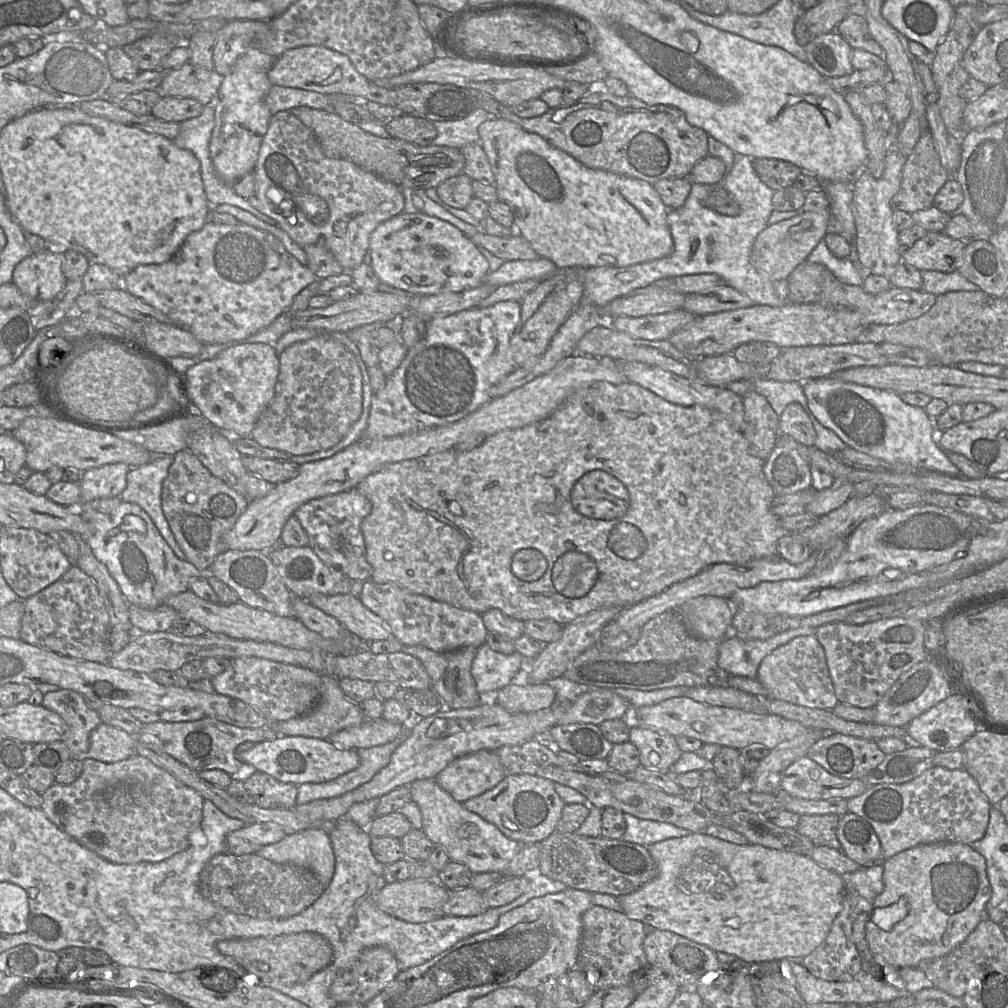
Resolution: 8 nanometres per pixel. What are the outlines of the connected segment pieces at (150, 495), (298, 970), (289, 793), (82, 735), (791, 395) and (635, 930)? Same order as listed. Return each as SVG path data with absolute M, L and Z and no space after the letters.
M166 455L156 457L145 465L130 467L126 487L119 497L125 502L139 505L152 519L175 555L181 560L186 560L169 527L161 504L162 484L172 461L173 456Z
M300 932L277 937L255 937L221 940L217 950L233 958L246 971L255 974L261 982L285 985L303 983L327 967L333 960L333 950L323 936L314 932Z
M260 771L252 773L243 784L251 797L251 803L259 807L291 809L296 806L296 784L281 782Z
M60 688L44 694L42 705L59 714L68 726L64 743L71 757L82 756L90 745L91 732L100 725L99 712L90 708L82 694Z
M755 378L731 382L729 383L728 388L741 396L750 391L755 391L758 394L763 395L778 417L790 403L798 403L803 409L807 408L806 400L803 396L804 391L802 383L800 382L781 382Z
M593 905L582 917L582 935L577 968L589 974L596 991L631 984L633 973L648 964L643 940L648 931L645 924L630 919L623 911Z

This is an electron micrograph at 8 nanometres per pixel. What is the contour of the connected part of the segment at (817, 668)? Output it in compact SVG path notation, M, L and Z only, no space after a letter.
M816 635L796 637L785 645L779 646L761 661L757 672L756 679L768 690L768 697L770 698L809 708L831 711L839 703L829 674L825 651Z

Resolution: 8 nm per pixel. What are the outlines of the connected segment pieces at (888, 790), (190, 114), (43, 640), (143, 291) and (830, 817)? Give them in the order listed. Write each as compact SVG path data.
M934 766L903 784L871 786L862 795L847 801L849 812L865 819L876 832L885 859L921 844L957 842L970 845L984 837L992 806L965 769L948 770L940 766Z
M162 96L153 107L151 114L164 121L182 122L199 116L204 107L192 98Z
M72 564L57 581L24 599L20 639L64 656L108 663L113 653L108 642L111 627L95 583L78 565Z
M207 221L202 229L187 236L176 254L167 262L162 264L139 265L131 272L122 277L122 287L131 295L143 300L147 304L160 310L169 317L173 325L189 331L201 344L225 344L241 343L251 335L271 325L292 304L294 298L309 284L318 278L308 265L302 265L291 255L272 233L257 229L245 223L237 225L219 224Z
M835 814L800 815L796 830L810 839L814 845L828 846L842 851L837 838L839 819L840 816Z

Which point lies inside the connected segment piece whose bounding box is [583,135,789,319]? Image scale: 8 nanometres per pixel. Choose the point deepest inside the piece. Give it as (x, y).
(704, 241)

